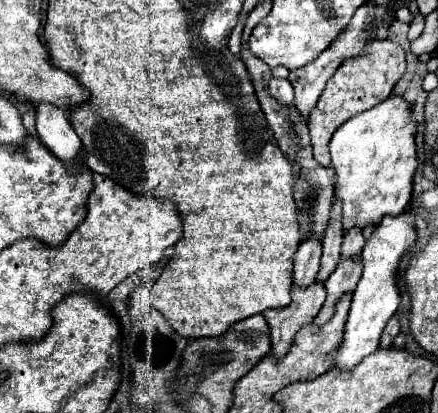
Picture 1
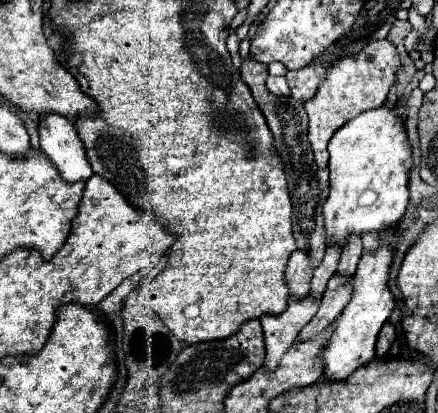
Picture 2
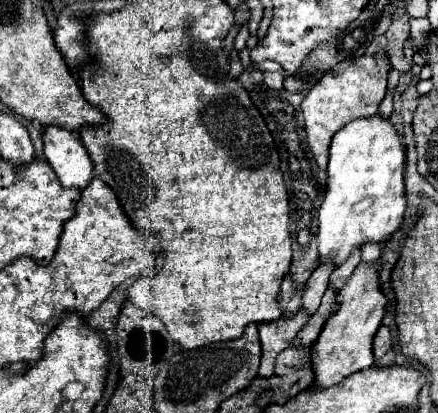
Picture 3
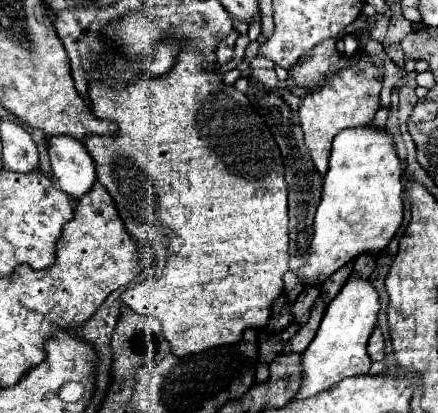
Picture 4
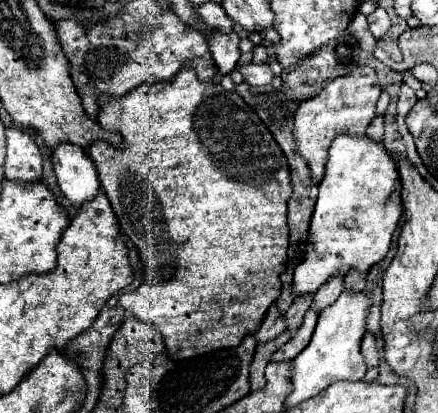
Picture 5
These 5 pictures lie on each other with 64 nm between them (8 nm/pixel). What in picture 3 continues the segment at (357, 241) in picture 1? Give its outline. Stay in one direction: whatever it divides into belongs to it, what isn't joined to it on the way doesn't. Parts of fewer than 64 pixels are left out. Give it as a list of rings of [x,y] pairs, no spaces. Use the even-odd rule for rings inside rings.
[[[354,250],[352,256],[350,256],[340,268],[336,268],[336,270],[330,274],[330,286],[332,286],[334,290],[340,290],[340,288],[344,286],[344,282],[348,280],[348,276],[356,270],[358,264],[360,264],[360,250]]]

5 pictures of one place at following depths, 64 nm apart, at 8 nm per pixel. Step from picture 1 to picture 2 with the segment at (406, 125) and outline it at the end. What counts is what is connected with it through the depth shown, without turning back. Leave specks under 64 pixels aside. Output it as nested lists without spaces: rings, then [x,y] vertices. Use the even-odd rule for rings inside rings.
[[[376,108],[344,124],[328,144],[330,196],[322,208],[326,248],[346,248],[350,236],[384,232],[398,224],[408,204],[412,150],[396,108]]]

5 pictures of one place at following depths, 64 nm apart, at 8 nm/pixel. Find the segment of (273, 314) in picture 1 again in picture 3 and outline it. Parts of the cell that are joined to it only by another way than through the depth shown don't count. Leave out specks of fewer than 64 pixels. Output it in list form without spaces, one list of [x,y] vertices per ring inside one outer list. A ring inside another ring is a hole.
[[[298,310],[294,318],[280,318],[276,322],[258,324],[260,342],[262,342],[262,360],[258,370],[260,378],[270,378],[274,374],[276,356],[292,344],[294,336],[306,324],[306,320],[308,320],[306,312]]]

